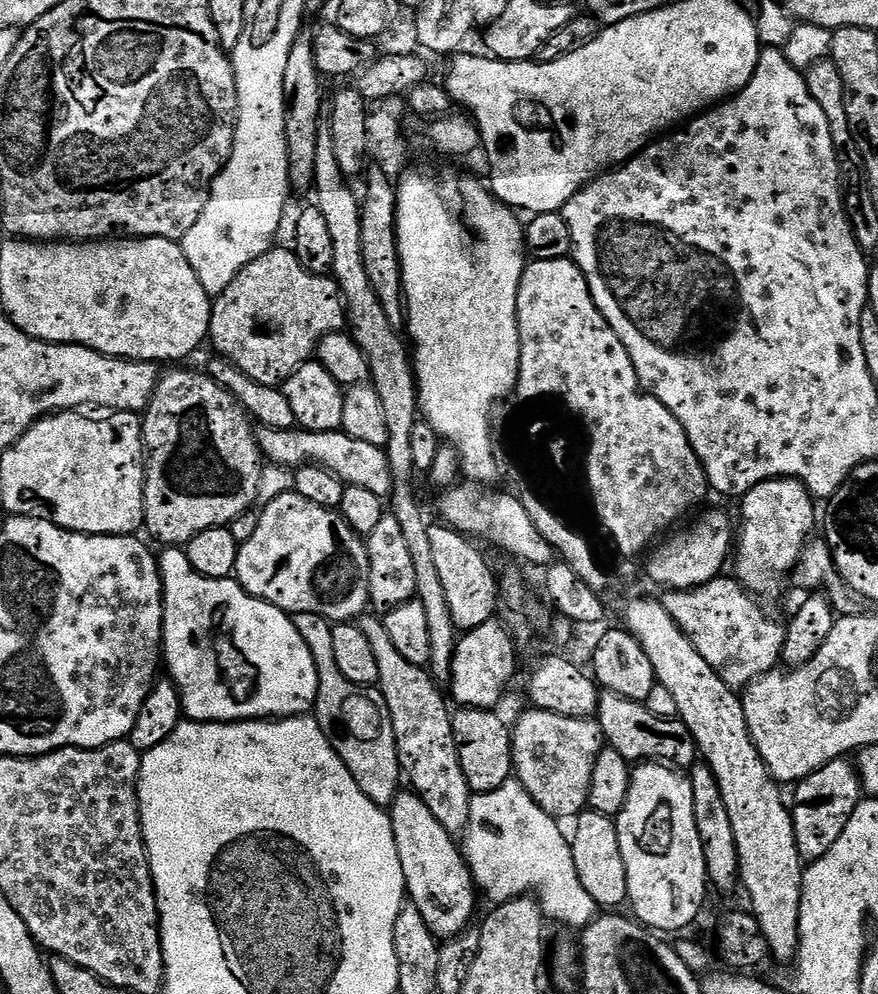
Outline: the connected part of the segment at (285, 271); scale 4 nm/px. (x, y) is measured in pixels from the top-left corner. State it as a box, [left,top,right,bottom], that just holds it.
[208,246,346,388]

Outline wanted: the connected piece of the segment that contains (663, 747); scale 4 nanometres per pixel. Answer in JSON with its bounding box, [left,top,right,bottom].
[598,692,697,770]

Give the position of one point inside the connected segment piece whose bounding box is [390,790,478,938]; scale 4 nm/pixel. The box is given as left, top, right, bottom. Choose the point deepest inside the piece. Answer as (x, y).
(436, 877)

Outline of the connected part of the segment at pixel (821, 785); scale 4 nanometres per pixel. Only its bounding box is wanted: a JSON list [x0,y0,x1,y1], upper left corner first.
[790,758,862,862]

